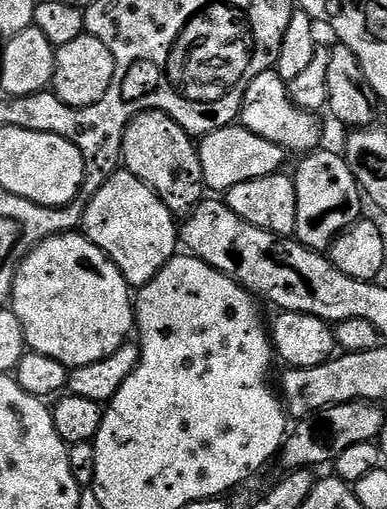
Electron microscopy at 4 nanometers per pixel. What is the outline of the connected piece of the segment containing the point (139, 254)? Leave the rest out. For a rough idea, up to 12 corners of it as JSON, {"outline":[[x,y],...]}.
{"outline":[[111,175],[81,228],[131,287],[180,249],[175,214],[136,175]]}

